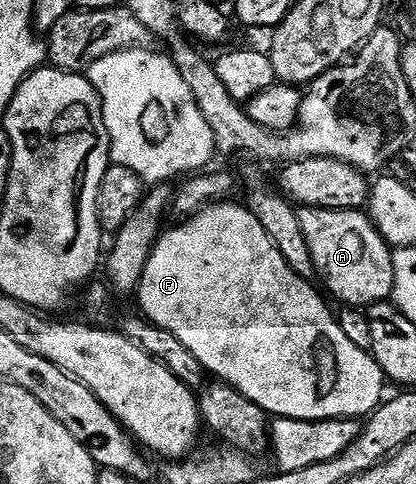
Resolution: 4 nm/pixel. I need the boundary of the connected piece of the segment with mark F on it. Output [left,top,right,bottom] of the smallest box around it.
[138,201,386,422]

